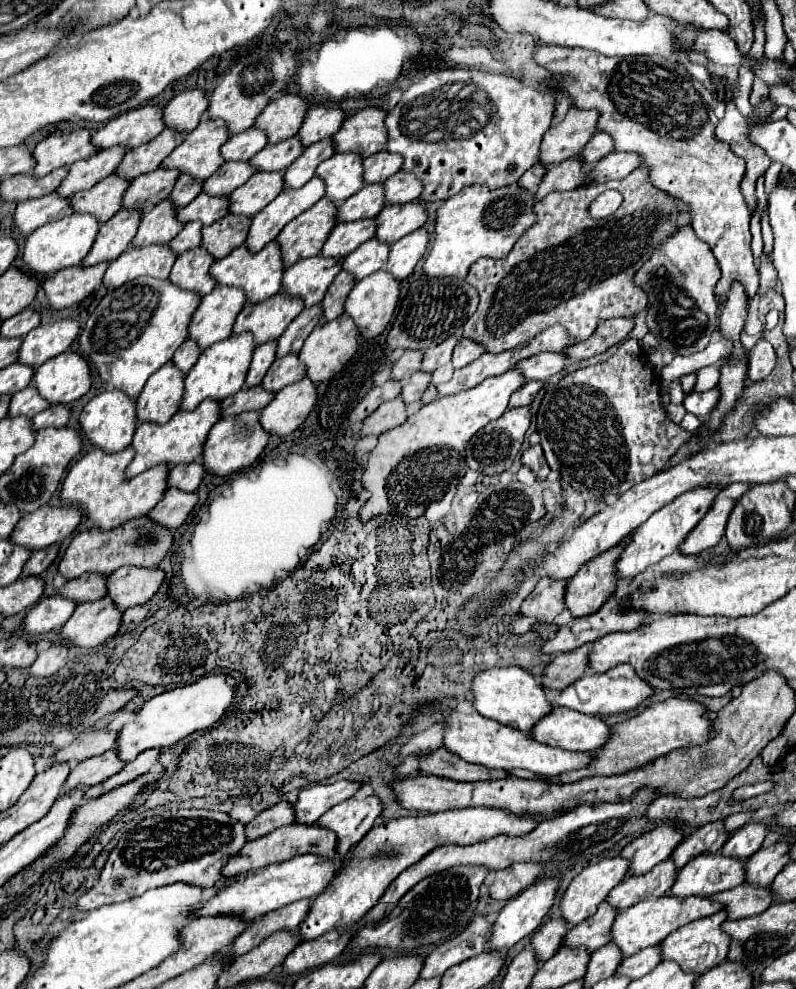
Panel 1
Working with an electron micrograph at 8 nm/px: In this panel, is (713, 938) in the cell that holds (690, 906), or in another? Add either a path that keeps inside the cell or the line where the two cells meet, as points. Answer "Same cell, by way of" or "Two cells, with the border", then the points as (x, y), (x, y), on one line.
Two cells, with the border (658, 946), (667, 935), (684, 927), (687, 923), (710, 917), (722, 910)

